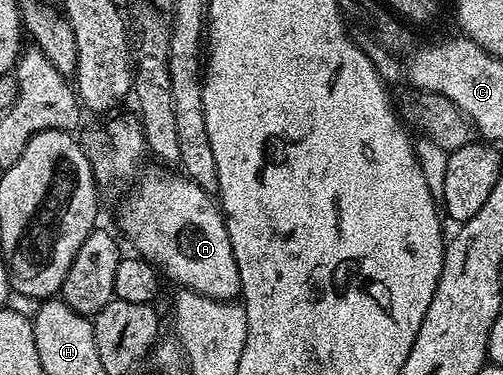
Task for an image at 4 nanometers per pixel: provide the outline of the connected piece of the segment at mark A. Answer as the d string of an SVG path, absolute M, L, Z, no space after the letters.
M171 170L148 171L135 180L131 188L132 196L120 215L120 227L139 258L145 259L153 267L164 271L181 288L188 288L208 298L218 300L235 300L240 293L238 265L234 261L234 249L230 245L230 233L224 224L224 213L217 200L206 192L195 181L183 174L171 175Z

